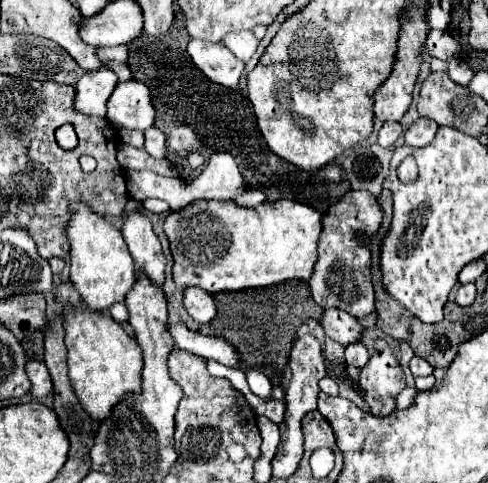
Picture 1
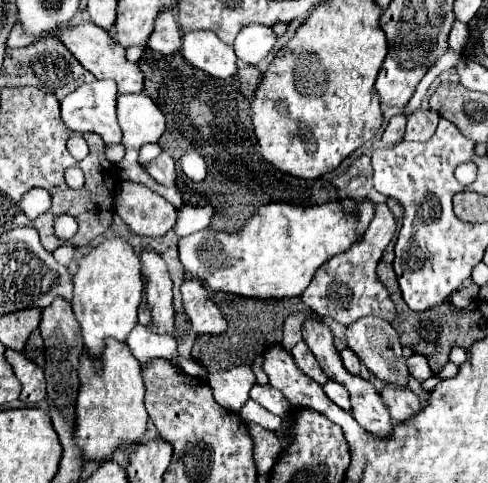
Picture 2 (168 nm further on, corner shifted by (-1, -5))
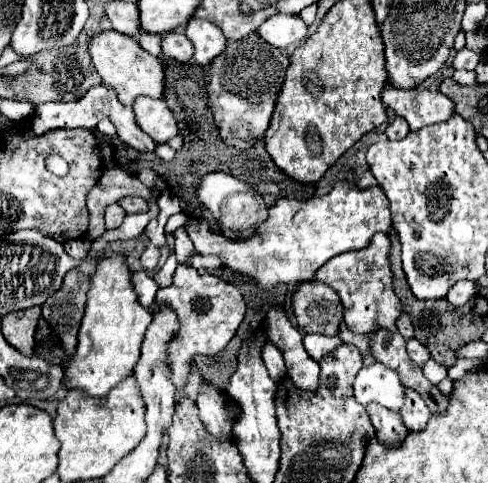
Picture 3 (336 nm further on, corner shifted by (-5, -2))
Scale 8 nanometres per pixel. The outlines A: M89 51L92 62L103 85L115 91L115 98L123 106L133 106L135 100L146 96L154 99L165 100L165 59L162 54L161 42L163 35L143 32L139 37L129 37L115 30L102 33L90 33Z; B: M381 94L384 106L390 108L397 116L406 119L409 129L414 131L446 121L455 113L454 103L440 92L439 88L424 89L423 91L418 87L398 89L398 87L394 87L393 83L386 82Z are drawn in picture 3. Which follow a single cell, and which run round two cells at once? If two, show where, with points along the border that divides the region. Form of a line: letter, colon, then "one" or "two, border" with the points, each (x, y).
A: two, border (137, 37), (137, 41), (148, 52), (162, 57)
B: one

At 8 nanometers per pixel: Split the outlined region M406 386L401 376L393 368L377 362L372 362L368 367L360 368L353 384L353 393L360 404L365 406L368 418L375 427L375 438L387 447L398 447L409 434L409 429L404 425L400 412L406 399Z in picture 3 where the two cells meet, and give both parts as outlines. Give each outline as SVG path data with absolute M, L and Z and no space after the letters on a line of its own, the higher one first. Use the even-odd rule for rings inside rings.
M377 362L360 368L353 384L353 393L363 406L375 403L387 410L399 412L406 399L406 386L393 368Z
M375 403L365 406L368 418L375 427L375 438L387 447L398 447L409 434L409 429L404 425L400 412L387 410L386 407L377 406Z

